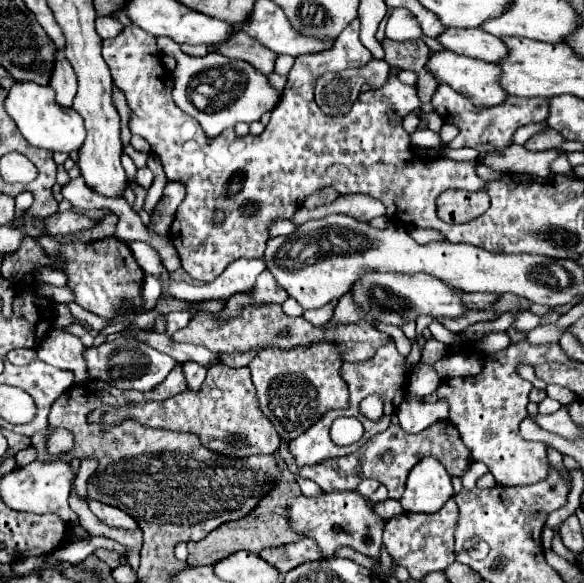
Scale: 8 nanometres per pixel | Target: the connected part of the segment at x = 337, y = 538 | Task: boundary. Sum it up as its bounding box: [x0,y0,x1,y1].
[287,490,385,562]

